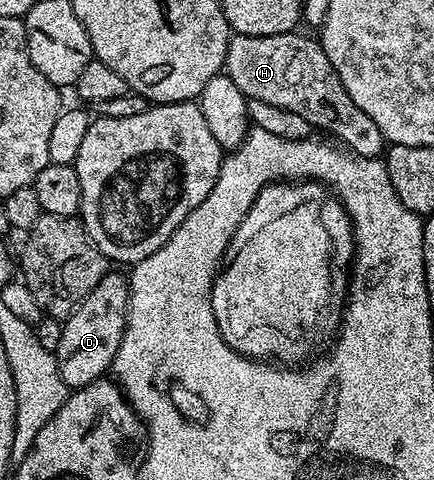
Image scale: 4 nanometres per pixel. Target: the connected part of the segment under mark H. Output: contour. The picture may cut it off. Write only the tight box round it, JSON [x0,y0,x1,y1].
[223,30,386,160]

